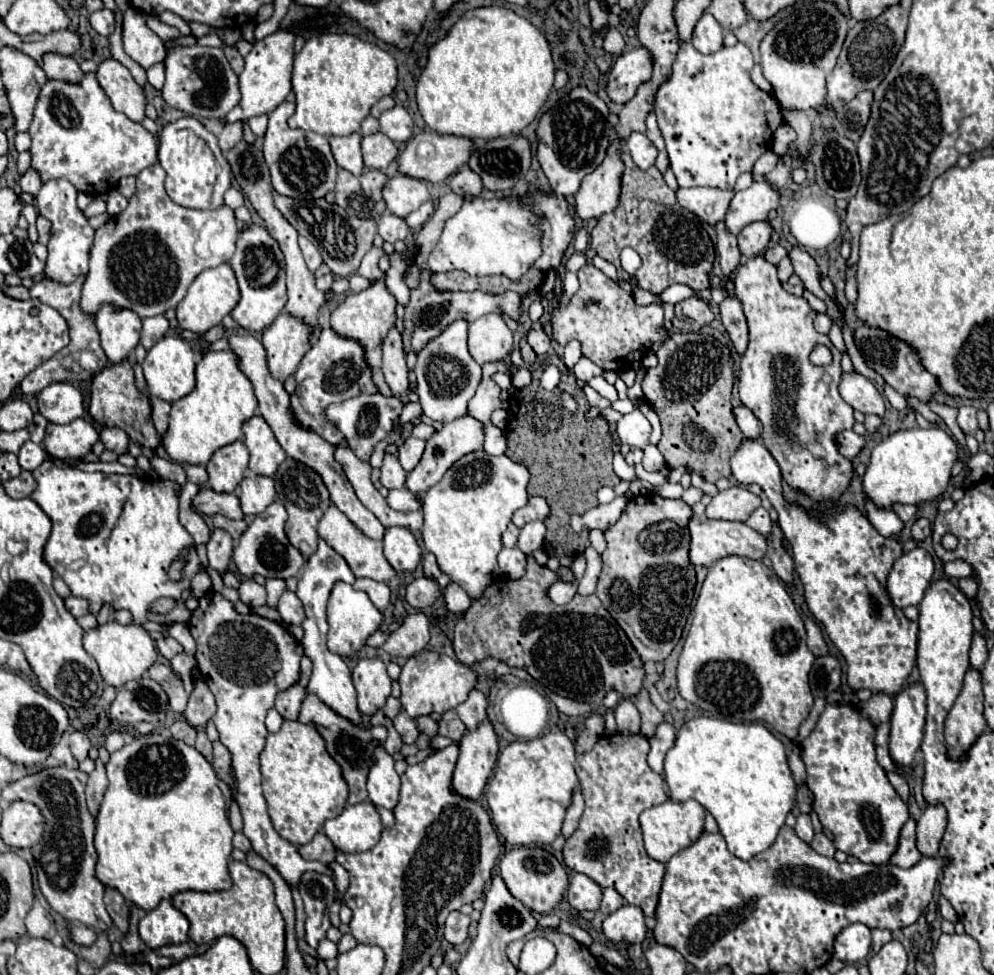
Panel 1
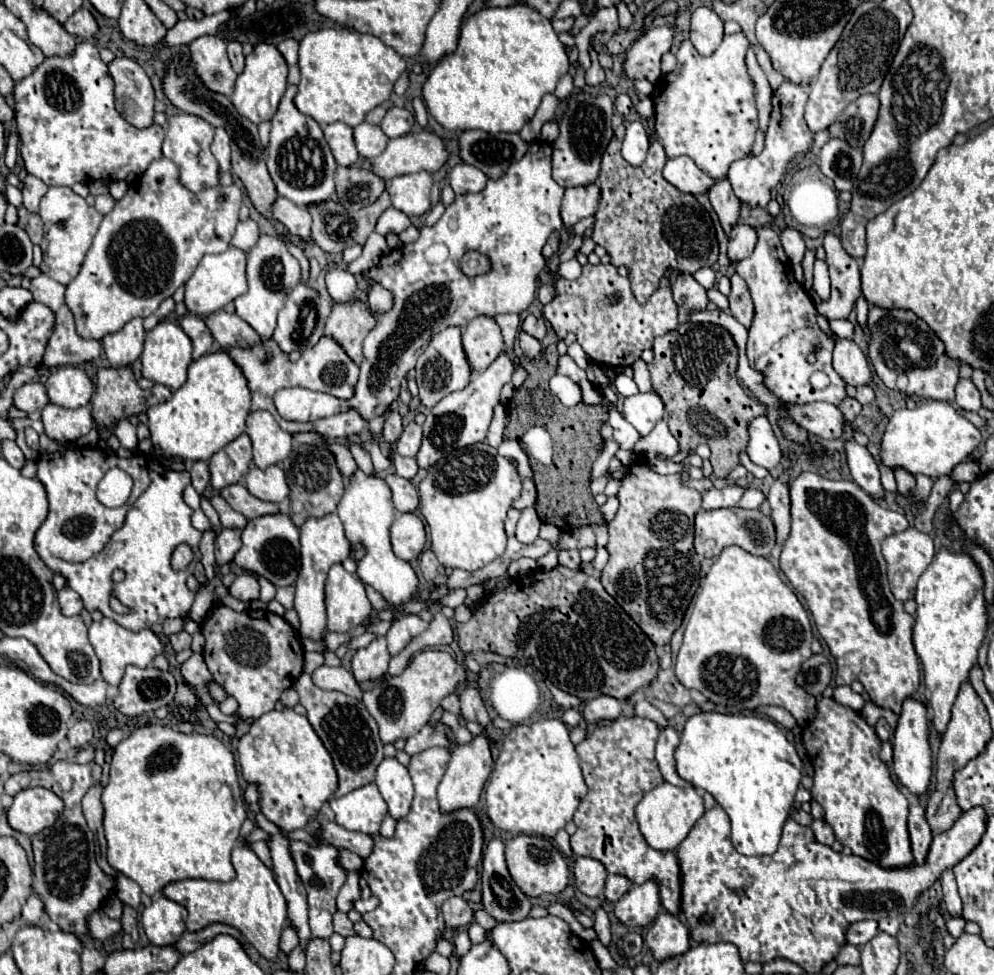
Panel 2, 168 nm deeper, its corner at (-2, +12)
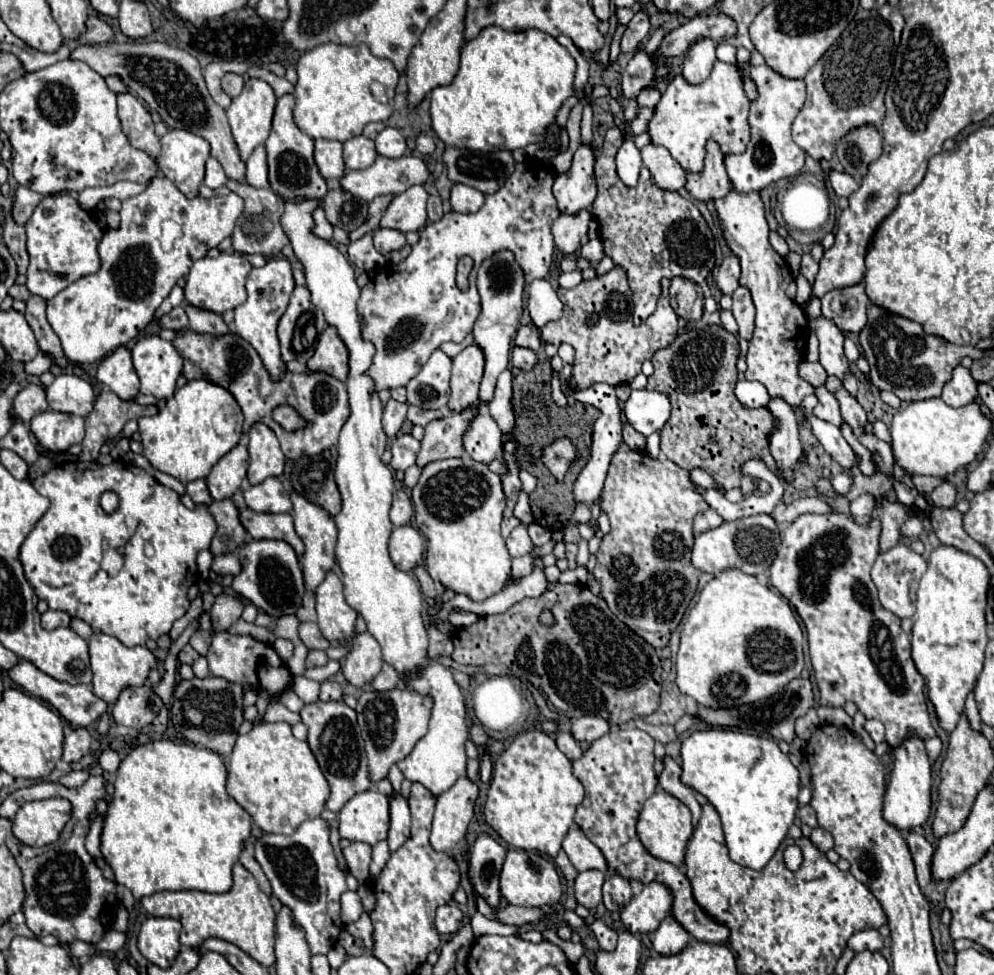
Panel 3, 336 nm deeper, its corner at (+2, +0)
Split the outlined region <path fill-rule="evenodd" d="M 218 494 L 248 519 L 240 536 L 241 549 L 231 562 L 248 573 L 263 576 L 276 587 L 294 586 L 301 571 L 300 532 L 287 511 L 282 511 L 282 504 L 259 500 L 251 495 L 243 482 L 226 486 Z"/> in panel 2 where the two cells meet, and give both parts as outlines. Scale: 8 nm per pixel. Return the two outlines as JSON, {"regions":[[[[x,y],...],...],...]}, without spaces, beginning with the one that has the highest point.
{"regions":[[[[243,482],[226,486],[218,494],[224,498],[229,505],[240,512],[248,520],[259,518],[259,516],[273,515],[282,511],[282,504],[275,502],[264,502],[256,496],[252,496]]],[[[287,511],[248,520],[240,539],[241,549],[231,562],[248,573],[263,576],[276,587],[290,587],[297,583],[301,571],[300,532]]]]}

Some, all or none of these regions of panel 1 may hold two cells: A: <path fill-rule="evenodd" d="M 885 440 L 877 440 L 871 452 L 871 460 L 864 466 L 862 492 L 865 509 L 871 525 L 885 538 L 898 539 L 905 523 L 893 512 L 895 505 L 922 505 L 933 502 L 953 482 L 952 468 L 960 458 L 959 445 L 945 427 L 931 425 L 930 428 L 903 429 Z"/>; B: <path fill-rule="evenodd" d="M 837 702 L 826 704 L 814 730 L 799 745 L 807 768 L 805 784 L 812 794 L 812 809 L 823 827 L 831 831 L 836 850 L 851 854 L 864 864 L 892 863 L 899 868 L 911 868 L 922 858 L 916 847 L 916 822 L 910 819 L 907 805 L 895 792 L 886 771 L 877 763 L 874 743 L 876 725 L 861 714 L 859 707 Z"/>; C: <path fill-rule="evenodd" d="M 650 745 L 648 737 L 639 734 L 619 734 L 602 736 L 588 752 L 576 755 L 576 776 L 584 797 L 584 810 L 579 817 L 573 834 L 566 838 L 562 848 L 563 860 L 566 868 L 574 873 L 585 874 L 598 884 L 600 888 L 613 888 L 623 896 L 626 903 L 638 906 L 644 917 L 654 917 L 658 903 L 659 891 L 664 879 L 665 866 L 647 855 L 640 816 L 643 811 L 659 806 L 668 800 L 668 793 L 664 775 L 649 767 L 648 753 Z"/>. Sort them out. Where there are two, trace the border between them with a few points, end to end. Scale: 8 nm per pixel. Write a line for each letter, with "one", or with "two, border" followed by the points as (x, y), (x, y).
A: two, border (864, 498), (867, 497), (878, 507), (892, 509)
B: two, border (909, 818), (899, 830), (896, 847), (889, 856), (890, 862)
C: one

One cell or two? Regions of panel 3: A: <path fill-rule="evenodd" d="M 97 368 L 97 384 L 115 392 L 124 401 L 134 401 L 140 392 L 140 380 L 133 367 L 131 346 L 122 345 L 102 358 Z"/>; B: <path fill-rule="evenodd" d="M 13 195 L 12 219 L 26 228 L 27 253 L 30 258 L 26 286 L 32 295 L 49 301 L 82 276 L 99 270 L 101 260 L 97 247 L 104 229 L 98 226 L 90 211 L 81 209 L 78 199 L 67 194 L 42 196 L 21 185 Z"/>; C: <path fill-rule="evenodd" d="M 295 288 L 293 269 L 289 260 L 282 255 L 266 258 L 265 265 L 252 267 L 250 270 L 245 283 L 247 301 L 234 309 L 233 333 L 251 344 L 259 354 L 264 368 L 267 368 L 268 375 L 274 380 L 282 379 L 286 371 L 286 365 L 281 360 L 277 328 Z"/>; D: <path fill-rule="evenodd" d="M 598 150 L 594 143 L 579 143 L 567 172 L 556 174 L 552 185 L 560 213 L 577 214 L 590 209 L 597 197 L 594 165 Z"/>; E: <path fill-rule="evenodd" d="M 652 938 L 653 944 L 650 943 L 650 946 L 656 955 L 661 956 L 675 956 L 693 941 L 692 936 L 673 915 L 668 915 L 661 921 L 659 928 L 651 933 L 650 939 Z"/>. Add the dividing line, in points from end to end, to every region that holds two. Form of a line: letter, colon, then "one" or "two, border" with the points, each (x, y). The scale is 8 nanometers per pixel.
A: one
B: two, border (44, 196), (38, 202), (25, 224)
C: one
D: one
E: one

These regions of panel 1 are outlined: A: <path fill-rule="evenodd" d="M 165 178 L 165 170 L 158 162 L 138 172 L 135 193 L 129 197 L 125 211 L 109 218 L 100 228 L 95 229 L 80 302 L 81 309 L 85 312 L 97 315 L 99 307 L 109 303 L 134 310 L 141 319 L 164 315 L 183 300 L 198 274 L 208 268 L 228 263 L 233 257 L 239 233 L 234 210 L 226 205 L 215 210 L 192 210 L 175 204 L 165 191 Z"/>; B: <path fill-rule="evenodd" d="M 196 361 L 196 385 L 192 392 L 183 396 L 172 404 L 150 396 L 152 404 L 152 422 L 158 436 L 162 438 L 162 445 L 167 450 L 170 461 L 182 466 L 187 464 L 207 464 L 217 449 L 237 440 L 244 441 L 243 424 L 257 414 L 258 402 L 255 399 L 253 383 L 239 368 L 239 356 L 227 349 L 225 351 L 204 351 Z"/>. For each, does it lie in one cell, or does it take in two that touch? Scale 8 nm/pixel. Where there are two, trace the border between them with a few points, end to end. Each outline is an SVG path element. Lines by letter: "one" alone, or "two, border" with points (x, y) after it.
A: one
B: two, border (171, 404), (168, 412), (168, 425), (162, 438)

